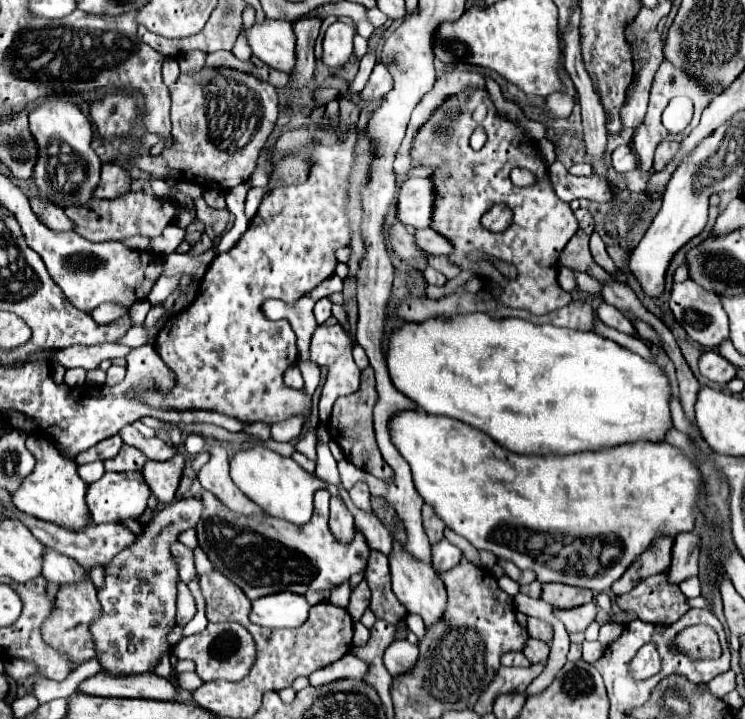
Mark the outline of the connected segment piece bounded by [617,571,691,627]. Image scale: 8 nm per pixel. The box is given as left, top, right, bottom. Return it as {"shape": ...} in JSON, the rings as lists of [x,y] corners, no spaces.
{"shape":[[[665,571],[639,581],[633,591],[617,597],[617,605],[651,625],[669,627],[677,623],[691,607],[679,585],[669,583],[667,575],[669,573]]]}

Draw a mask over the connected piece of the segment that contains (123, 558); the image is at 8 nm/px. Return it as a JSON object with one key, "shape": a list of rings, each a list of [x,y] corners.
{"shape":[[[195,497],[165,505],[145,523],[143,533],[137,535],[135,543],[123,549],[121,553],[117,553],[113,557],[113,563],[105,567],[105,581],[97,593],[101,603],[101,617],[97,617],[97,621],[93,621],[91,625],[91,635],[95,643],[95,653],[97,653],[95,657],[101,663],[105,675],[127,677],[127,675],[151,673],[159,665],[163,655],[171,655],[173,647],[167,641],[167,635],[177,623],[175,601],[177,601],[177,583],[179,583],[179,569],[177,569],[177,561],[173,561],[171,545],[173,541],[177,541],[179,533],[195,527],[199,517],[201,517],[201,501]]]}

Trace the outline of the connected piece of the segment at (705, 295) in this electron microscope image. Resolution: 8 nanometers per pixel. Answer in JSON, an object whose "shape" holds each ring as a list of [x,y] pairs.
{"shape":[[[687,279],[683,283],[673,283],[669,307],[671,307],[677,323],[687,331],[687,335],[693,341],[701,343],[703,347],[719,349],[719,345],[729,339],[729,317],[727,317],[723,305],[721,305],[719,297],[709,293],[709,291],[705,291],[705,289],[701,289],[691,279]]]}

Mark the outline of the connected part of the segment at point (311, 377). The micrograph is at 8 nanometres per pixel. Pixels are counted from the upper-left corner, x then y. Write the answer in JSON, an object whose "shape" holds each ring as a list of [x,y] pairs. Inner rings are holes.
{"shape":[[[299,363],[299,369],[301,369],[303,379],[305,379],[303,391],[309,393],[309,397],[311,397],[315,393],[317,385],[319,385],[319,367],[317,365],[311,365],[311,363]]]}

